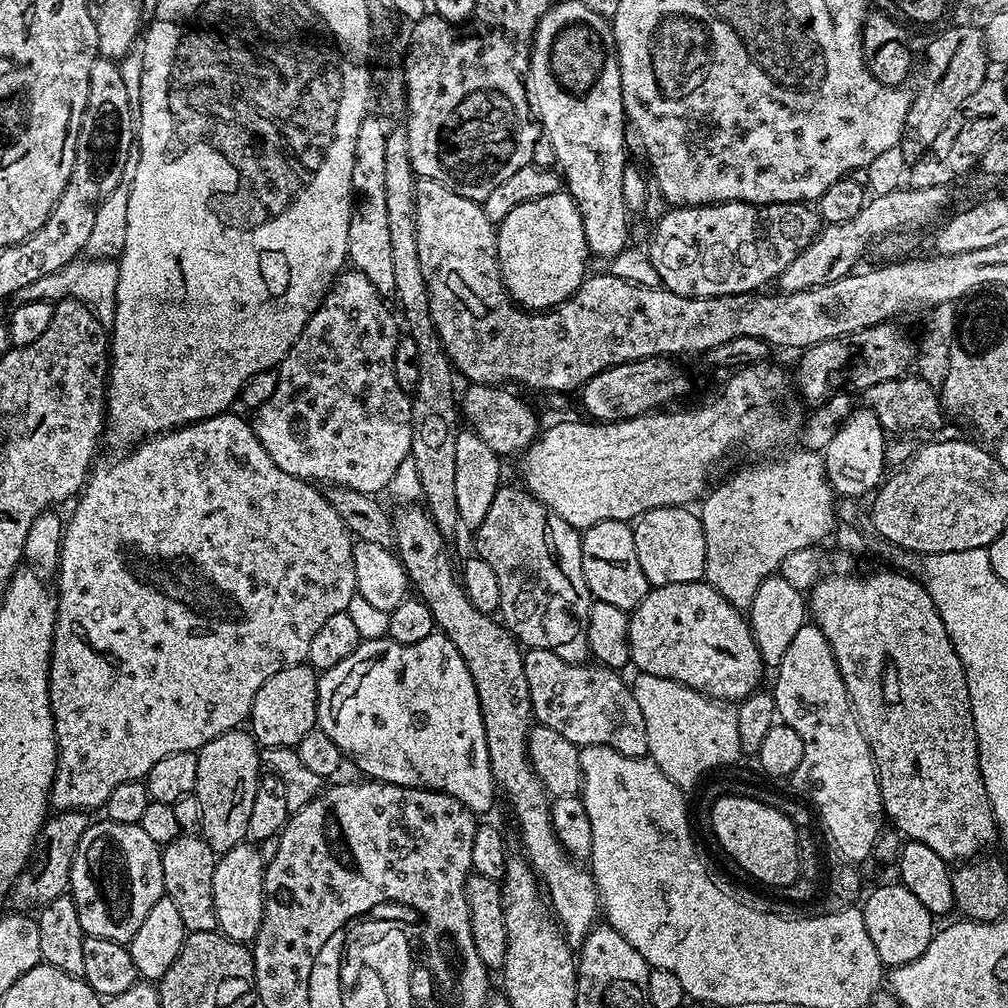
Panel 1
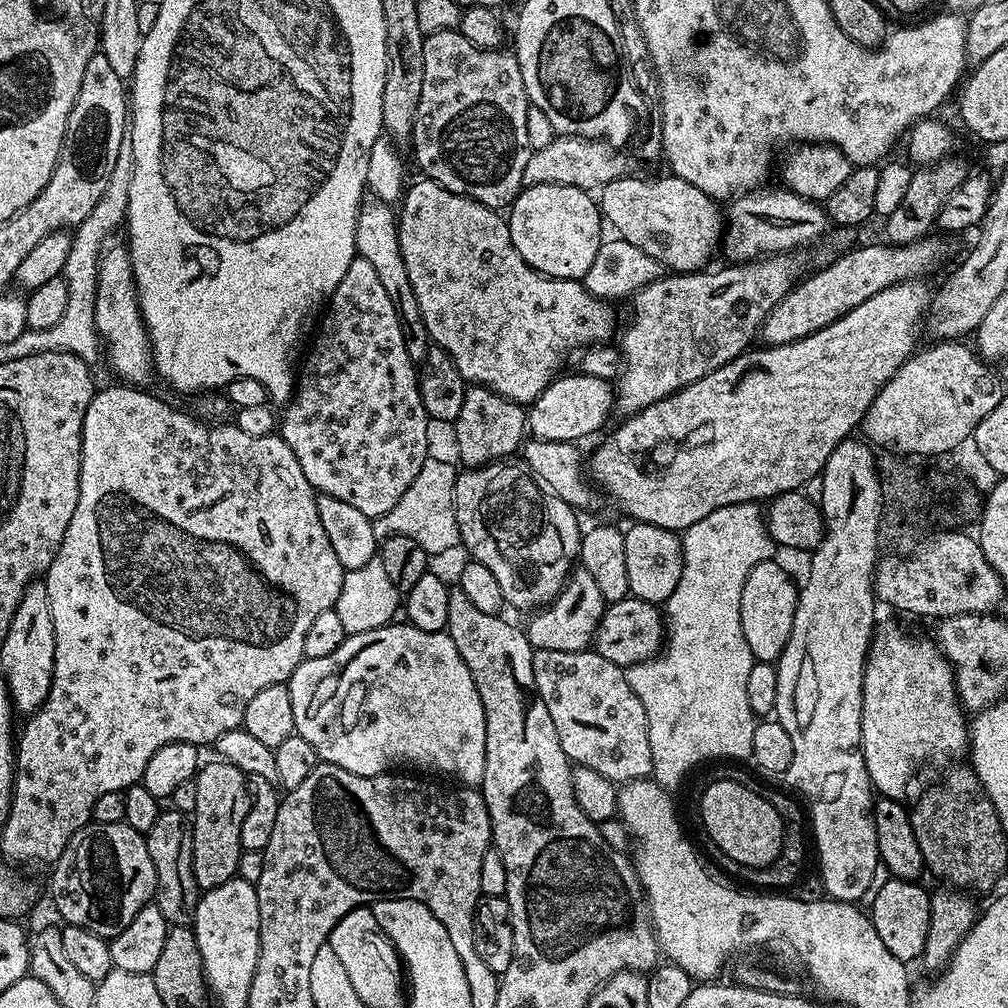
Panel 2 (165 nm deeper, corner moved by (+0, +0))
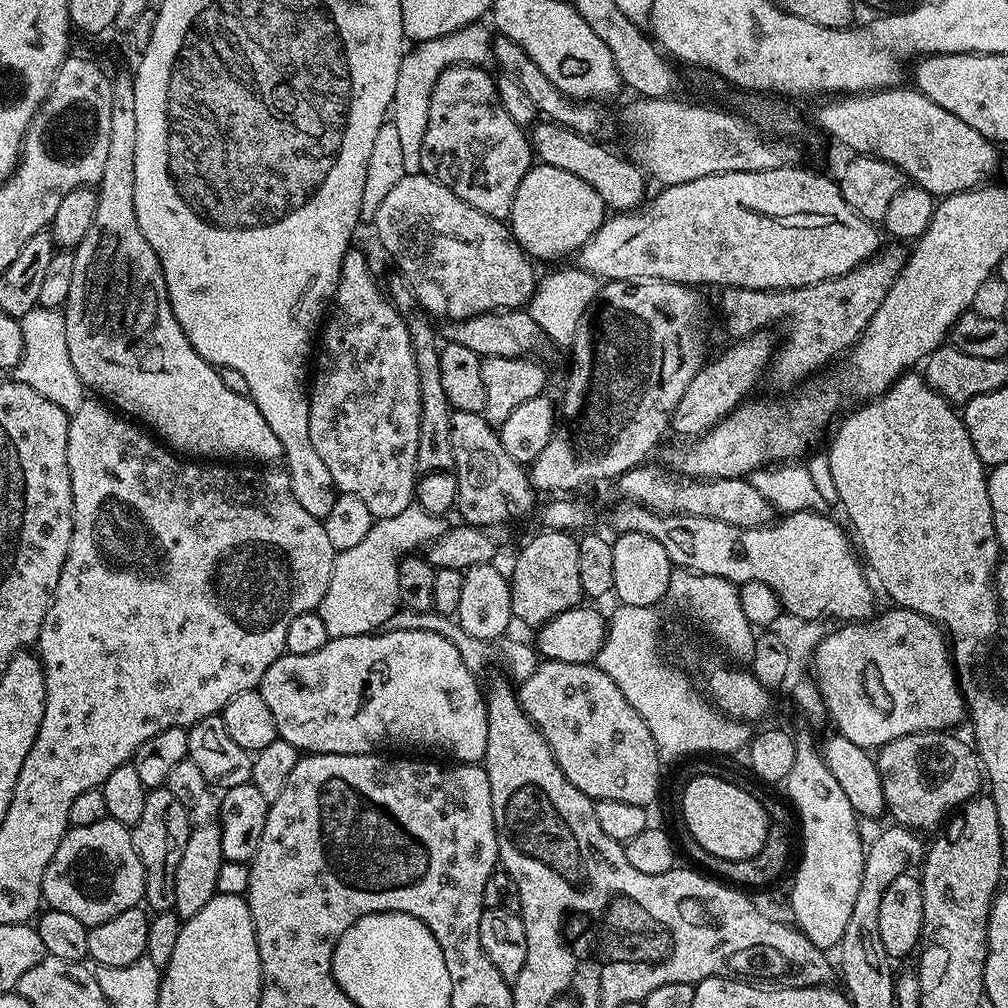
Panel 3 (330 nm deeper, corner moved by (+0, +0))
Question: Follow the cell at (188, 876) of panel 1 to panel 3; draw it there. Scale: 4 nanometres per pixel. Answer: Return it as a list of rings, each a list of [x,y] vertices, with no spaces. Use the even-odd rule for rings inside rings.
[[[161,786],[149,791],[146,807],[142,809],[142,818],[138,818],[138,822],[131,825],[132,841],[144,867],[143,903],[153,913],[171,912],[176,907],[174,873],[178,870],[178,862],[182,858],[186,838],[194,827],[193,821],[188,821],[188,812],[190,812],[189,805],[178,802],[178,798],[170,794],[168,787]]]

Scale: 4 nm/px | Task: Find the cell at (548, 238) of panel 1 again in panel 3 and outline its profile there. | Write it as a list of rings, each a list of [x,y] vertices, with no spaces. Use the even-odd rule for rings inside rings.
[[[537,163],[528,169],[518,186],[518,194],[514,194],[510,231],[529,257],[537,261],[556,260],[571,252],[572,255],[579,253],[605,219],[606,206],[594,186],[582,182],[582,178],[570,174],[570,170]]]

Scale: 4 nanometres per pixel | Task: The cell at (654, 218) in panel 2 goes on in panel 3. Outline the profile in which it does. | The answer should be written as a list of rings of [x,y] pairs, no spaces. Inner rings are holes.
[[[551,122],[537,123],[531,129],[530,140],[534,145],[534,152],[539,163],[558,166],[562,170],[570,170],[570,174],[578,174],[582,182],[594,186],[594,190],[609,209],[621,213],[641,207],[645,199],[643,196],[646,176],[631,159],[623,160],[618,153],[595,144],[595,139],[581,136],[580,133],[572,132],[561,124]]]

